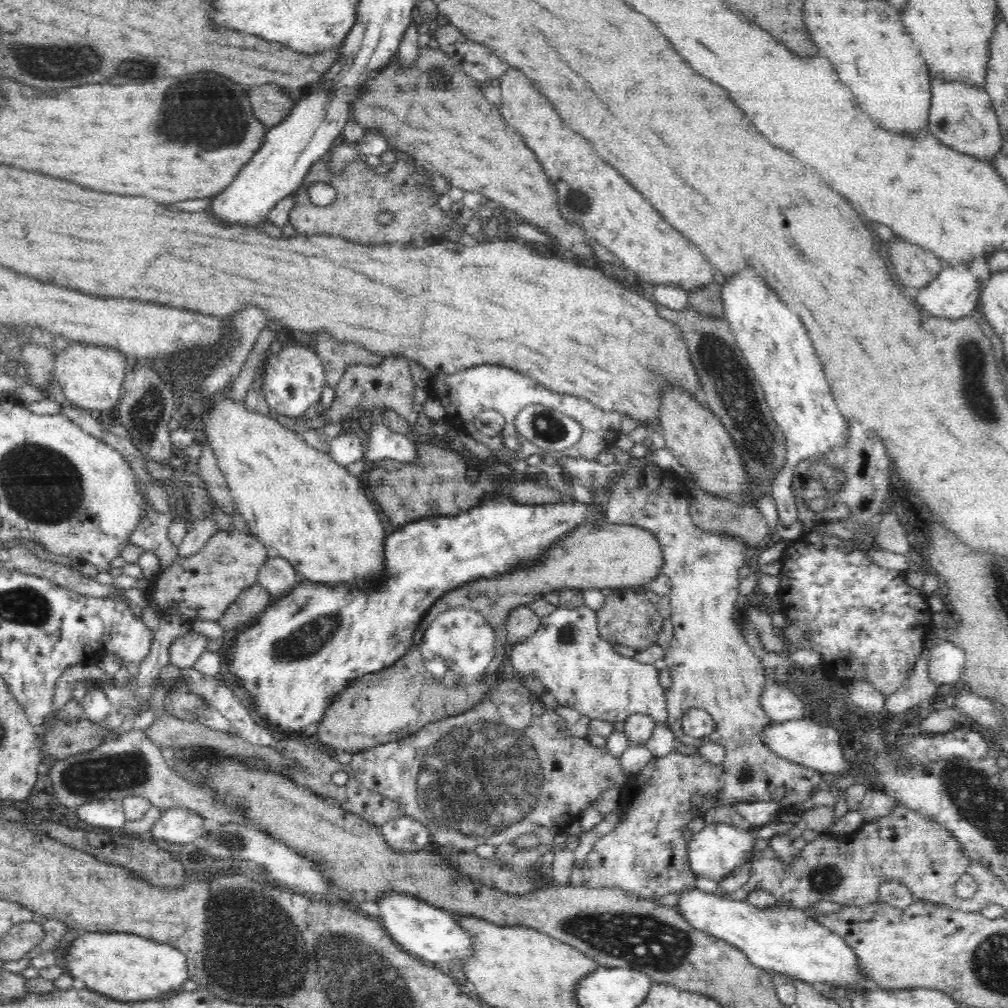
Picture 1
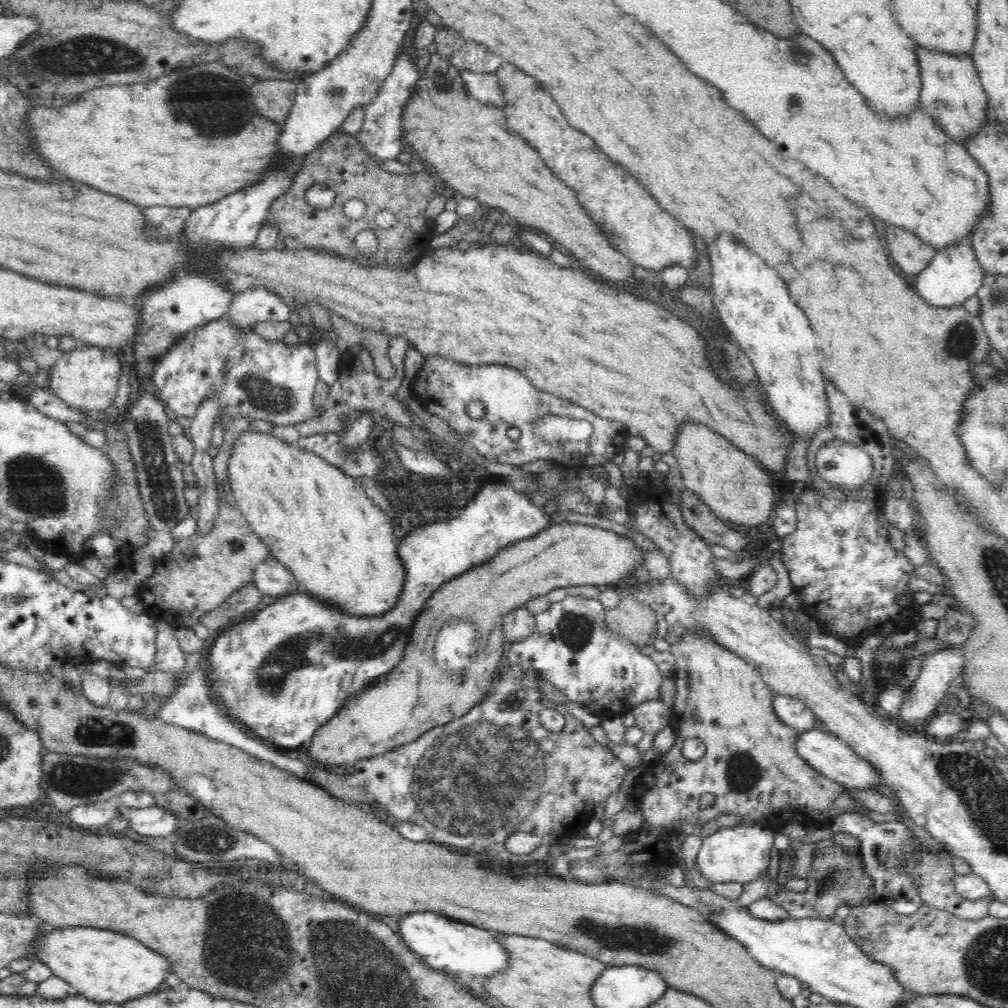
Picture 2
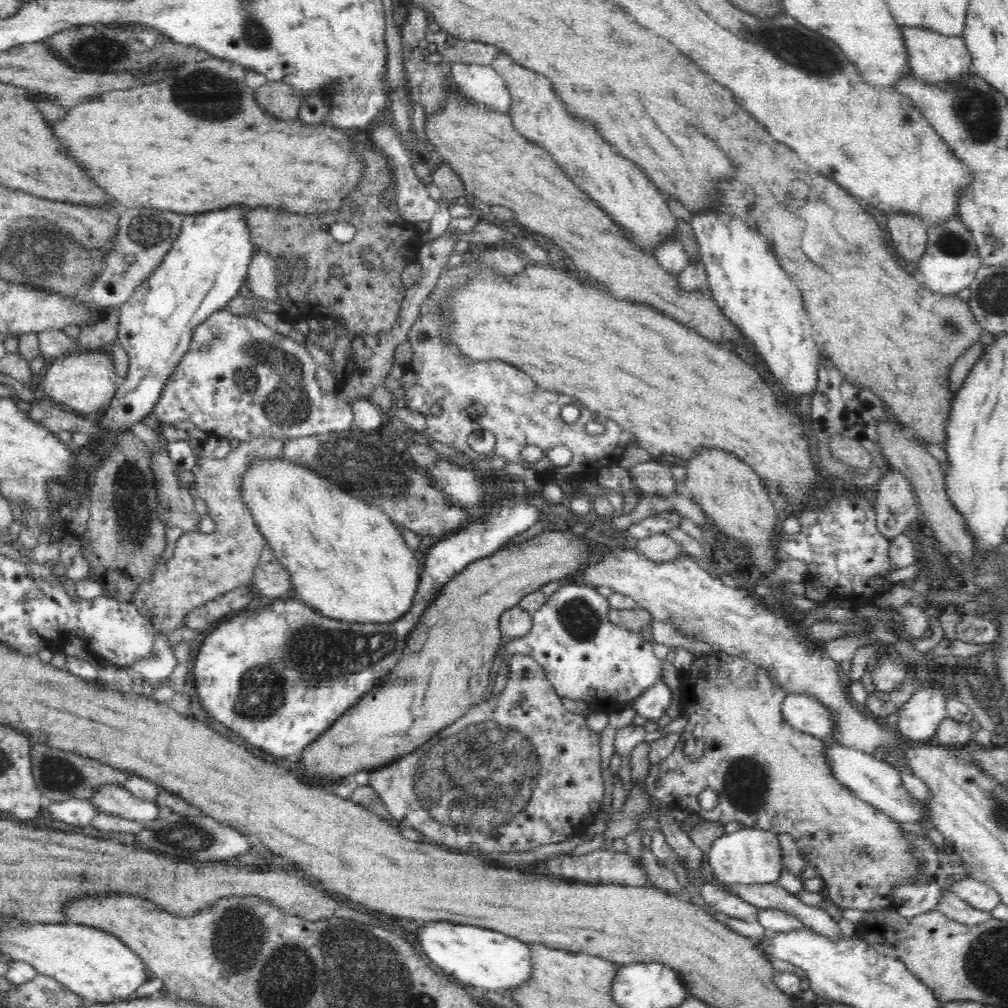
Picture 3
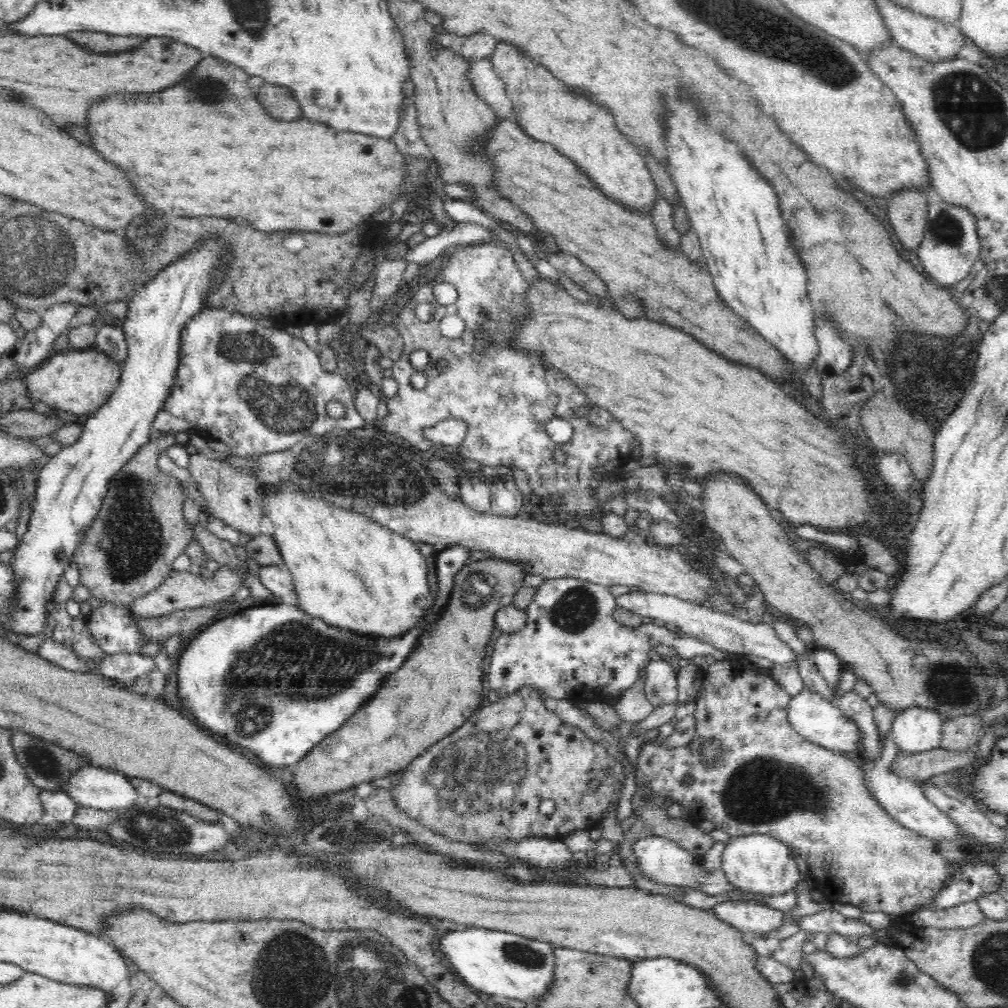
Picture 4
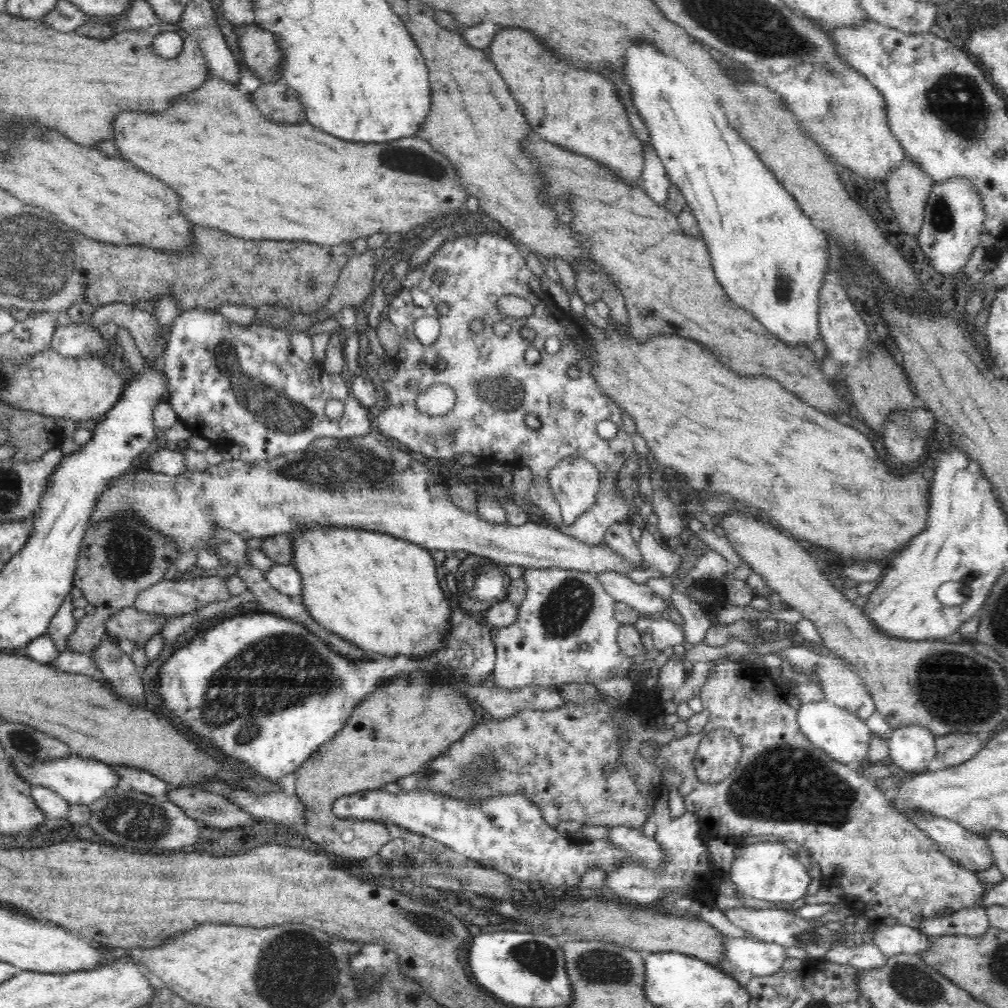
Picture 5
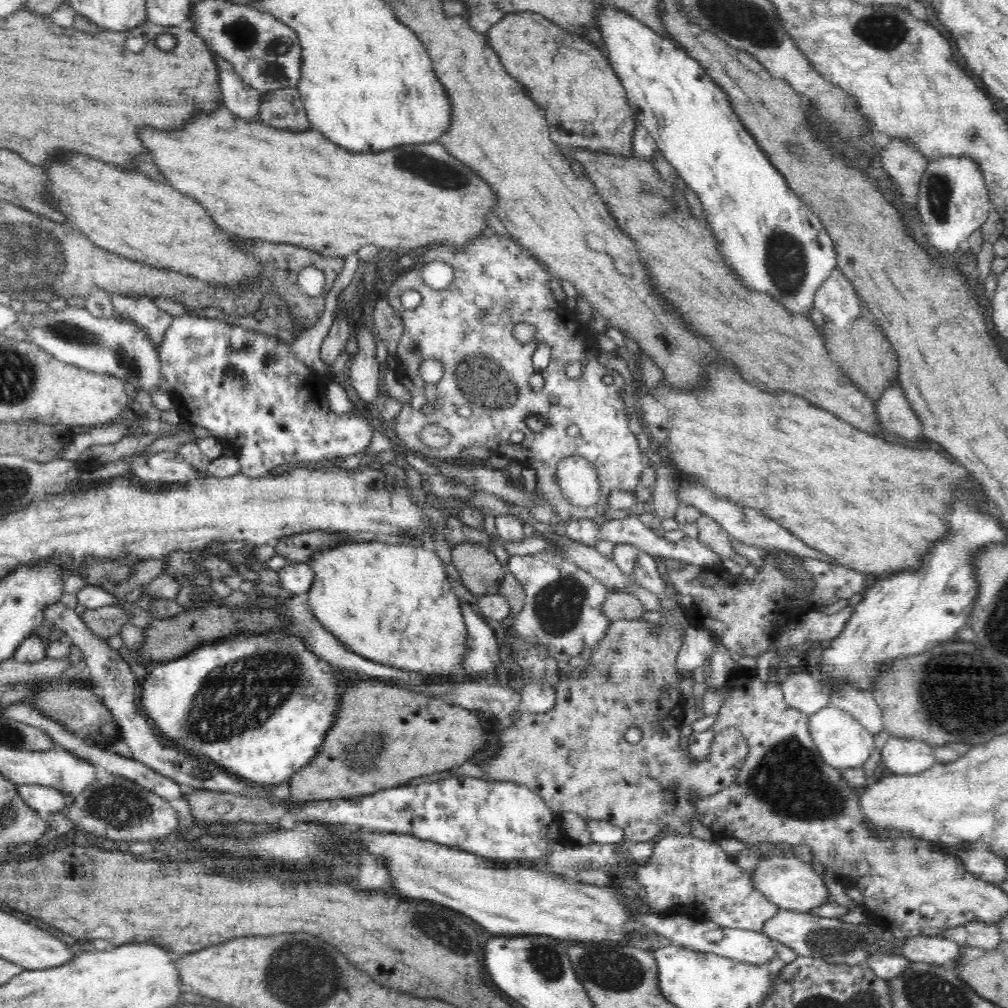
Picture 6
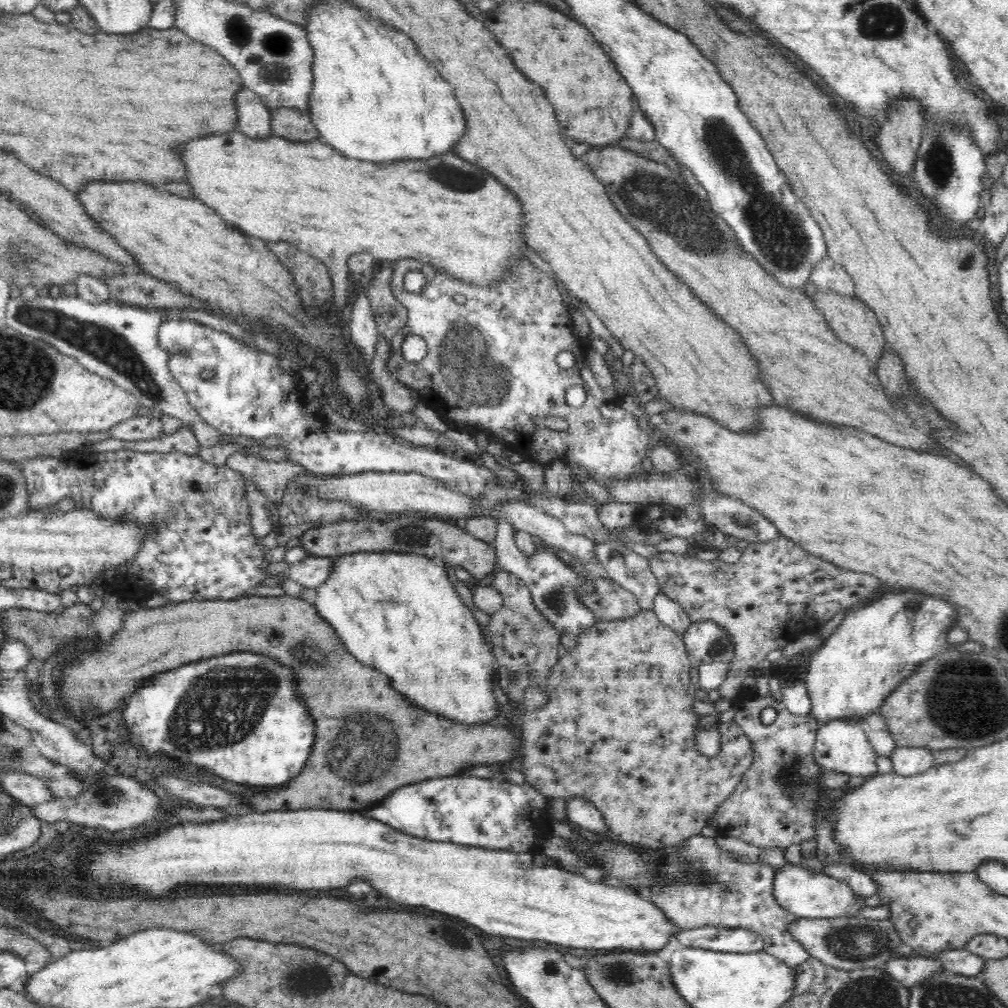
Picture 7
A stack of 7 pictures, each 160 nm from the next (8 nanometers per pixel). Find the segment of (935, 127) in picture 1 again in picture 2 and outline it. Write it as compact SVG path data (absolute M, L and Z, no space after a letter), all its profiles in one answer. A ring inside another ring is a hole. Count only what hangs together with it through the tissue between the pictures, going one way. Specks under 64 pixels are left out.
M917 48L921 75L919 104L924 113L950 135L964 145L970 136L976 136L988 122L990 106L982 89L973 60L968 55L946 55L946 52Z

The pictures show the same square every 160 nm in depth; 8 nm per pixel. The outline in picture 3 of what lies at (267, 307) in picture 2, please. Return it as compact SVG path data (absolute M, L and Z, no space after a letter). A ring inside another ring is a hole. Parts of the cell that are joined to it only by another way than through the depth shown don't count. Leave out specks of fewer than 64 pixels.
M256 251L247 270L247 284L256 300L276 302L276 266L266 251Z

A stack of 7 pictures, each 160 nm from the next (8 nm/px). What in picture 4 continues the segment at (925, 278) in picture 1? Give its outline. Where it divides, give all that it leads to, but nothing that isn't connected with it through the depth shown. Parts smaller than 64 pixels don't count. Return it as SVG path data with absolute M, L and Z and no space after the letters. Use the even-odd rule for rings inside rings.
M913 189L912 192L898 192L890 204L888 204L888 218L890 224L894 228L894 234L898 238L903 248L908 248L912 252L916 252L922 242L925 230L925 224L928 218L928 192L933 190L928 189Z

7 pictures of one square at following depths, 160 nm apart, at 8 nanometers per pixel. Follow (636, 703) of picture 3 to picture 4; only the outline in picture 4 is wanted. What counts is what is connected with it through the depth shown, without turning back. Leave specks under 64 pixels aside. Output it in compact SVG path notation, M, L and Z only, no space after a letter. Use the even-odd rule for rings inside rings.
M660 659L650 661L646 666L644 694L652 706L676 702L678 698L677 676L672 665Z

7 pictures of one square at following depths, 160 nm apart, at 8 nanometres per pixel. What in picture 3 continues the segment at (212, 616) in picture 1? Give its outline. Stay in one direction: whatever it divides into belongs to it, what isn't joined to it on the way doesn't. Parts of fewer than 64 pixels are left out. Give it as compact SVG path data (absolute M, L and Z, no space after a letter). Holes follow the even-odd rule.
M258 437L242 441L223 459L201 457L192 468L197 497L202 498L216 524L214 534L198 530L185 532L175 543L171 560L159 563L148 580L140 583L132 598L133 605L150 619L154 630L168 633L184 626L189 612L222 594L250 585L254 569L267 541L254 522L241 495L241 480L246 467L256 459L279 456L286 441L270 437Z

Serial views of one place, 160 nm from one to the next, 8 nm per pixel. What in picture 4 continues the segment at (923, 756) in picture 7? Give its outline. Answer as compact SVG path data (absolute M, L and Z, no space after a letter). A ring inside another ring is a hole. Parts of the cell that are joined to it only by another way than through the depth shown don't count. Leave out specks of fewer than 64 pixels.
M913 706L896 715L890 735L899 751L926 752L940 746L944 717L932 707Z

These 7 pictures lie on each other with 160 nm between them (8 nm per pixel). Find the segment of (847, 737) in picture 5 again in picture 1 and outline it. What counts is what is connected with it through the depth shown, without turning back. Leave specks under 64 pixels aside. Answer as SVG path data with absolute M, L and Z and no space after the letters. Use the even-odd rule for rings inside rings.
M768 683L759 698L764 712L777 723L804 719L805 701L798 692L784 684Z

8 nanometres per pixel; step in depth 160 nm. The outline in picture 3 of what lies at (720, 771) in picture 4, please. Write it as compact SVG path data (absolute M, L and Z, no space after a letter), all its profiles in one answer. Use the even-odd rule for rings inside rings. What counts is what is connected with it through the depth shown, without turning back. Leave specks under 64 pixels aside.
M724 651L709 652L700 656L693 655L693 662L688 670L682 670L679 675L679 683L676 688L680 691L681 705L680 710L687 715L687 725L681 733L680 740L676 745L676 748L666 757L660 760L659 764L654 764L649 768L649 773L645 777L645 792L658 803L668 806L670 809L686 809L692 812L693 816L698 816L706 821L714 821L716 823L722 823L726 825L728 822L741 821L744 826L752 827L762 830L774 831L776 834L787 832L795 840L796 846L801 854L801 857L807 861L813 862L817 871L817 876L823 879L824 884L827 886L829 892L829 904L841 908L854 908L858 910L875 911L876 909L890 908L890 893L896 885L905 885L906 883L913 883L917 881L917 878L921 875L921 860L917 860L911 853L911 846L905 838L905 832L898 822L894 821L892 817L881 812L874 806L871 806L868 802L862 801L858 798L858 795L850 790L847 786L844 786L841 782L838 782L834 778L833 771L829 767L829 758L825 755L826 740L816 738L811 734L802 733L799 730L793 729L783 717L781 711L782 698L784 698L784 692L778 694L772 694L772 686L762 686L757 683L756 674L758 674L758 668L745 660L738 660L734 656L726 654ZM700 739L706 744L706 752L702 758L698 760L690 760L682 754L682 747L686 744L687 740ZM706 789L716 790L720 802L714 810L704 810L698 804L698 795Z

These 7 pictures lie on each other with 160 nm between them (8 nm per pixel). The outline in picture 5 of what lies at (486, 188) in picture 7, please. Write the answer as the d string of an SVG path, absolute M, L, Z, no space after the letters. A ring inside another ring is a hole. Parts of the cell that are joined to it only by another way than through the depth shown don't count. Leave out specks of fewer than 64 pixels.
M210 73L206 78L206 84L202 88L198 88L198 90L194 90L194 94L186 94L186 98L178 98L178 100L182 104L186 104L184 110L170 110L168 108L162 114L142 114L142 112L120 112L120 114L116 114L114 116L114 138L112 138L112 142L114 142L116 150L120 152L121 158L130 162L132 166L142 168L144 172L156 176L158 180L166 182L182 198L179 210L194 225L215 228L232 236L248 240L306 241L315 245L336 246L342 243L352 243L356 238L368 238L370 234L376 234L380 230L386 234L392 232L390 241L393 241L403 237L402 234L408 233L416 226L420 227L424 223L425 226L428 226L438 221L432 220L432 218L443 219L446 216L456 216L457 214L457 219L462 220L460 218L462 216L460 208L462 208L462 211L466 211L464 202L470 194L462 187L462 183L458 183L457 170L450 164L446 155L434 150L427 140L418 137L416 134L388 142L364 143L343 141L308 122L272 124L272 121L266 120L261 111L255 106L249 92ZM182 158L186 158L186 160L182 160ZM194 158L200 158L200 160L194 160ZM320 202L324 206L316 208L316 204L320 204ZM242 216L254 216L254 220L258 218L258 222L238 222L238 220L244 220ZM260 218L262 218L262 222L260 222Z

